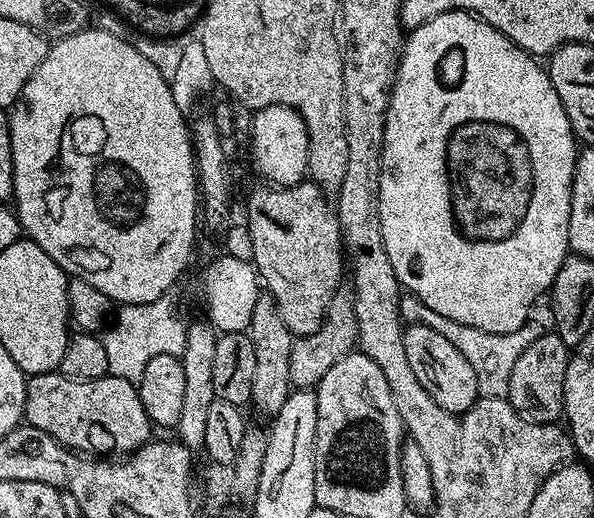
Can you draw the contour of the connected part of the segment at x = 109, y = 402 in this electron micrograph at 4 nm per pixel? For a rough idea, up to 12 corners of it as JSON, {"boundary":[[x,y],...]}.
{"boundary":[[31,375],[24,422],[124,456],[153,437],[133,383]]}

